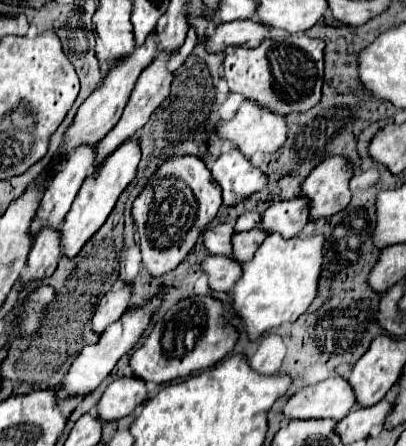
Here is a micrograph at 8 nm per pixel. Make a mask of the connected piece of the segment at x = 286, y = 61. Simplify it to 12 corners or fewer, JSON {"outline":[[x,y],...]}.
{"outline":[[284,32],[222,62],[230,92],[282,116],[320,102],[324,42]]}

